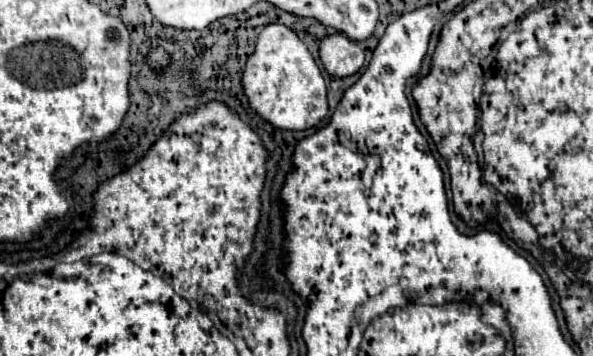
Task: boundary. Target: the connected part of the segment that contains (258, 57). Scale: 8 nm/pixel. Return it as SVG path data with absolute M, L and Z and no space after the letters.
M281 23L267 25L259 35L255 51L245 63L241 85L251 109L277 129L303 131L315 127L329 111L325 79L313 55L295 31Z

